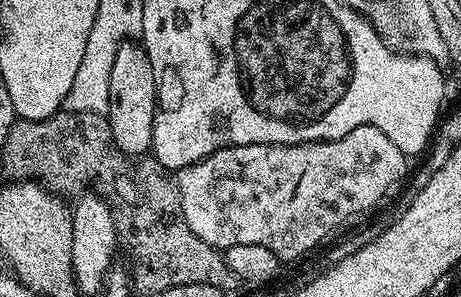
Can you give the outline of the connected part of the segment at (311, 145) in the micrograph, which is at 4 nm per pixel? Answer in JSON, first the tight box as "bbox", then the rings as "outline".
{"bbox":[174,125,410,263],"outline":[[[363,125],[362,127],[354,127],[354,131],[350,131],[350,135],[342,135],[342,139],[334,139],[333,141],[304,141],[301,145],[250,143],[249,145],[231,145],[225,149],[219,149],[208,157],[203,157],[198,163],[179,170],[175,174],[176,181],[174,177],[174,189],[178,194],[182,215],[190,227],[190,231],[194,231],[194,235],[198,239],[210,243],[221,251],[234,247],[238,243],[258,243],[262,247],[270,247],[270,251],[274,251],[274,255],[278,255],[281,262],[288,263],[295,257],[310,252],[315,245],[322,244],[343,221],[350,220],[355,213],[360,213],[363,209],[374,208],[403,179],[408,165],[410,165],[409,158],[405,157],[402,151],[398,151],[398,147],[394,147],[394,143],[390,143],[390,139],[386,139],[386,135],[382,135],[382,131],[378,131],[378,127]]]}

